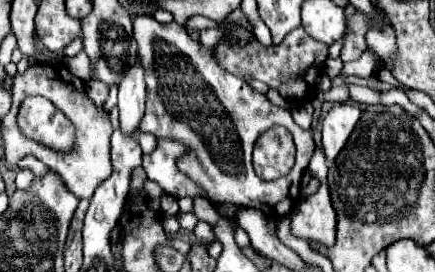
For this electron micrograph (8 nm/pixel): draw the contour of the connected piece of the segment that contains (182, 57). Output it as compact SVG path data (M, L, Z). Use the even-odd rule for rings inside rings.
M135 18L133 34L139 44L141 64L145 66L147 106L141 118L139 132L149 132L155 138L177 138L189 146L189 154L177 158L179 166L201 190L209 202L231 202L237 206L259 208L271 218L281 218L293 208L301 194L301 178L315 152L313 136L295 124L289 108L275 106L265 94L251 90L245 80L225 72L213 58L213 50L201 50L183 26L161 24L155 18ZM271 126L285 126L297 146L297 162L287 178L273 182L259 180L253 172L251 152L259 134ZM221 174L225 174L225 190L221 190Z

